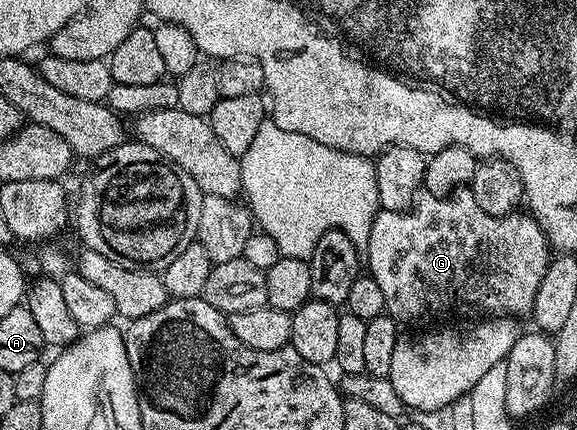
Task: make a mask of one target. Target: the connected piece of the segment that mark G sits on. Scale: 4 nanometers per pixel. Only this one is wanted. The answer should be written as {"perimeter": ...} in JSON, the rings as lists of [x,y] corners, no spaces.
{"perimeter":[[[462,187],[448,197],[422,192],[407,211],[381,209],[371,223],[367,273],[383,290],[385,313],[398,323],[417,321],[452,305],[474,305],[485,315],[518,315],[532,310],[535,293],[539,291],[539,283],[543,283],[543,275],[547,275],[550,260],[549,240],[532,215],[525,211],[514,211],[505,217],[487,215],[475,203],[473,192]]]}

